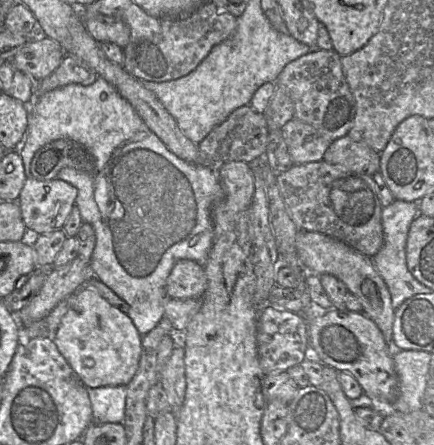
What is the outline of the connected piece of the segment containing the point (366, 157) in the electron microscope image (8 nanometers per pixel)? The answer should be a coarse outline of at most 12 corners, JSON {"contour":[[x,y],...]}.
{"contour":[[348,135],[331,143],[323,159],[369,176],[380,153]]}

